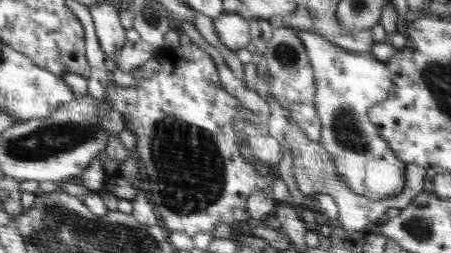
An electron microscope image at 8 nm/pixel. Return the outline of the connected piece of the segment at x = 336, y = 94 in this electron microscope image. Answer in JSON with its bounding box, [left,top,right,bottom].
[294,30,406,201]

